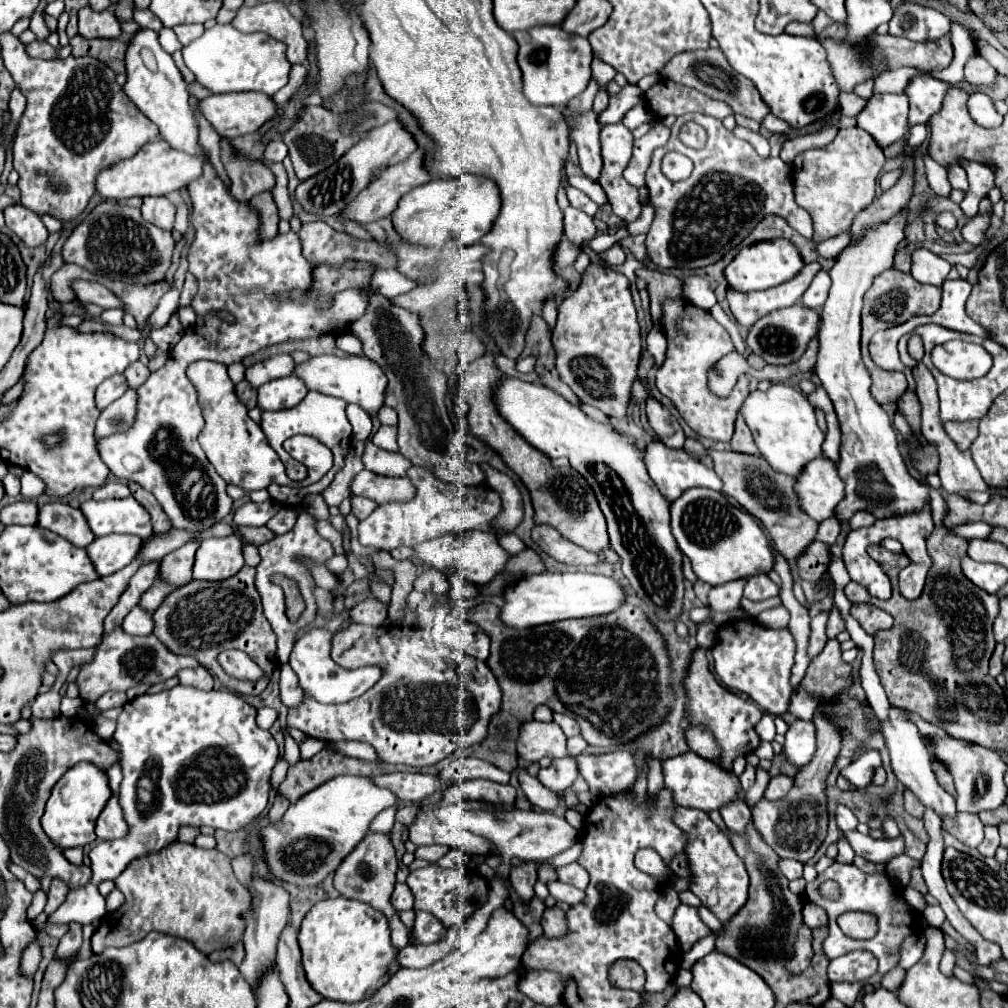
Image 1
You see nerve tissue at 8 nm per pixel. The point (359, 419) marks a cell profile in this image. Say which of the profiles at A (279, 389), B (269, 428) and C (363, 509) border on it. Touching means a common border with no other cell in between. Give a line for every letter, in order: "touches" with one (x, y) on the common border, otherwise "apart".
A: apart
B: touches (349, 421)
C: apart

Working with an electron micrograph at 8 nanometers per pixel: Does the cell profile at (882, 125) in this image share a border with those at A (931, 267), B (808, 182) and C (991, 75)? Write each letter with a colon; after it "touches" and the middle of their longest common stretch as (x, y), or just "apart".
A: apart
B: touches (871, 135)
C: apart

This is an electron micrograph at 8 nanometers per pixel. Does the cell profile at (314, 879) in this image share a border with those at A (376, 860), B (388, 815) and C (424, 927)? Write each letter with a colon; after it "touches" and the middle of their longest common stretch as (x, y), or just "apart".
A: touches (351, 851)
B: touches (378, 814)
C: apart

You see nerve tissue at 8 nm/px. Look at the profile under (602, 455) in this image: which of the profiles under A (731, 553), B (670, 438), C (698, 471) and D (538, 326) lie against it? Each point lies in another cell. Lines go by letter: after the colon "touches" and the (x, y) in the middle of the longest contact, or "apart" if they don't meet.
A: touches (671, 531)
B: apart
C: touches (653, 480)
D: touches (559, 394)

